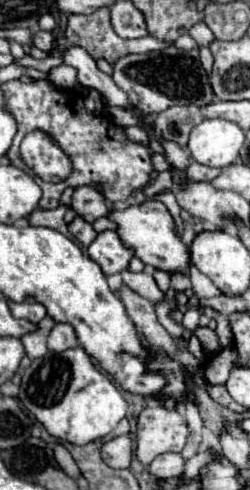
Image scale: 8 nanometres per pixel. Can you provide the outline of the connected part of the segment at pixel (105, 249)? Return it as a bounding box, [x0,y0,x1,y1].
[87,231,133,275]

